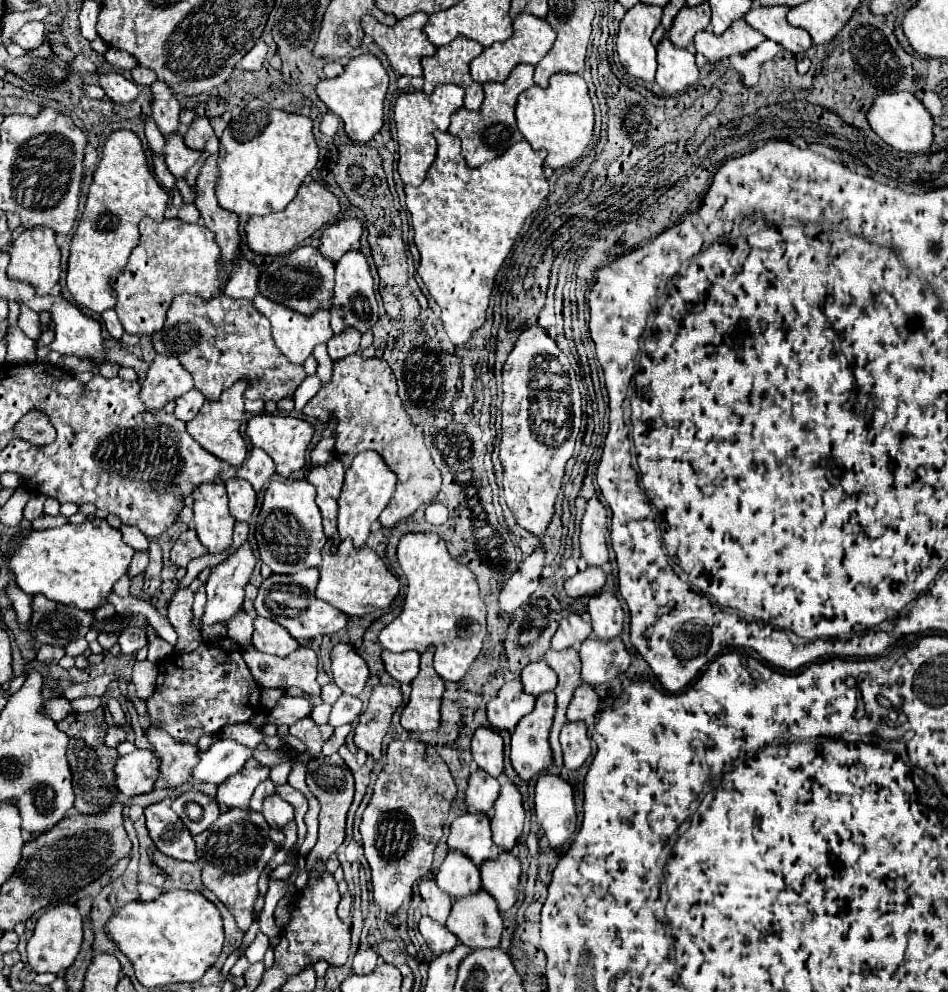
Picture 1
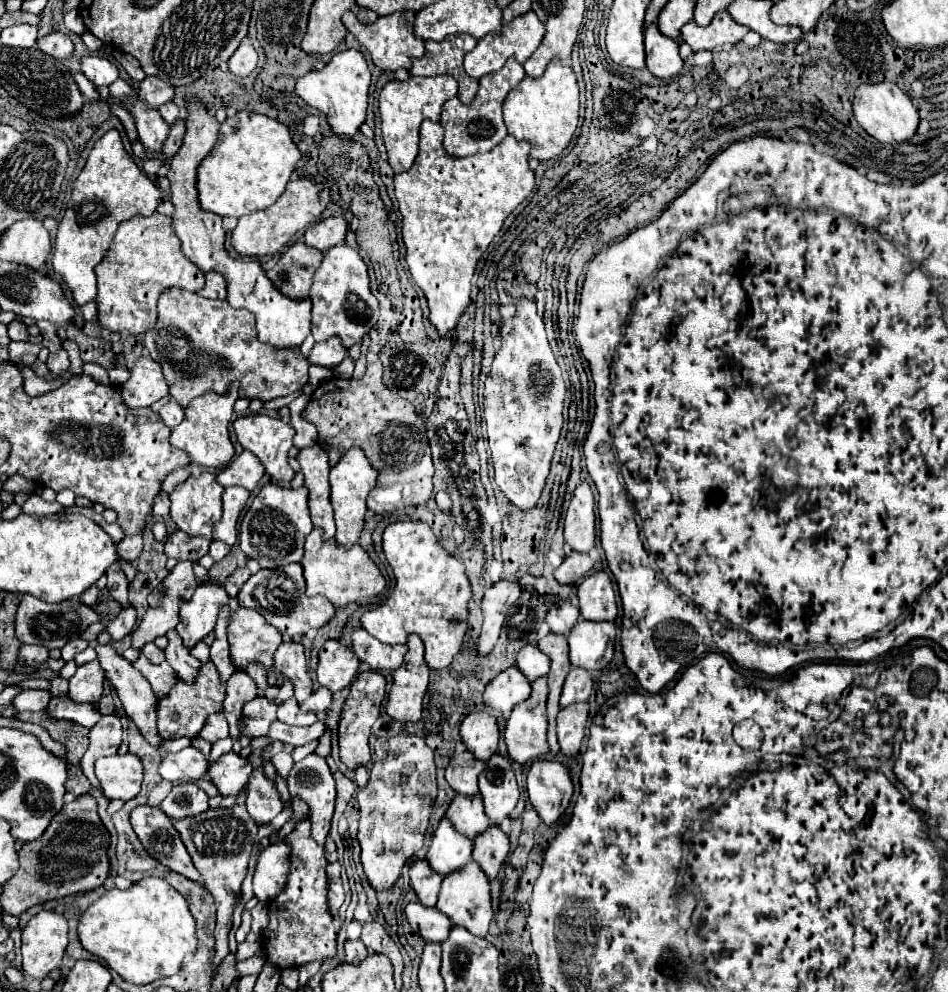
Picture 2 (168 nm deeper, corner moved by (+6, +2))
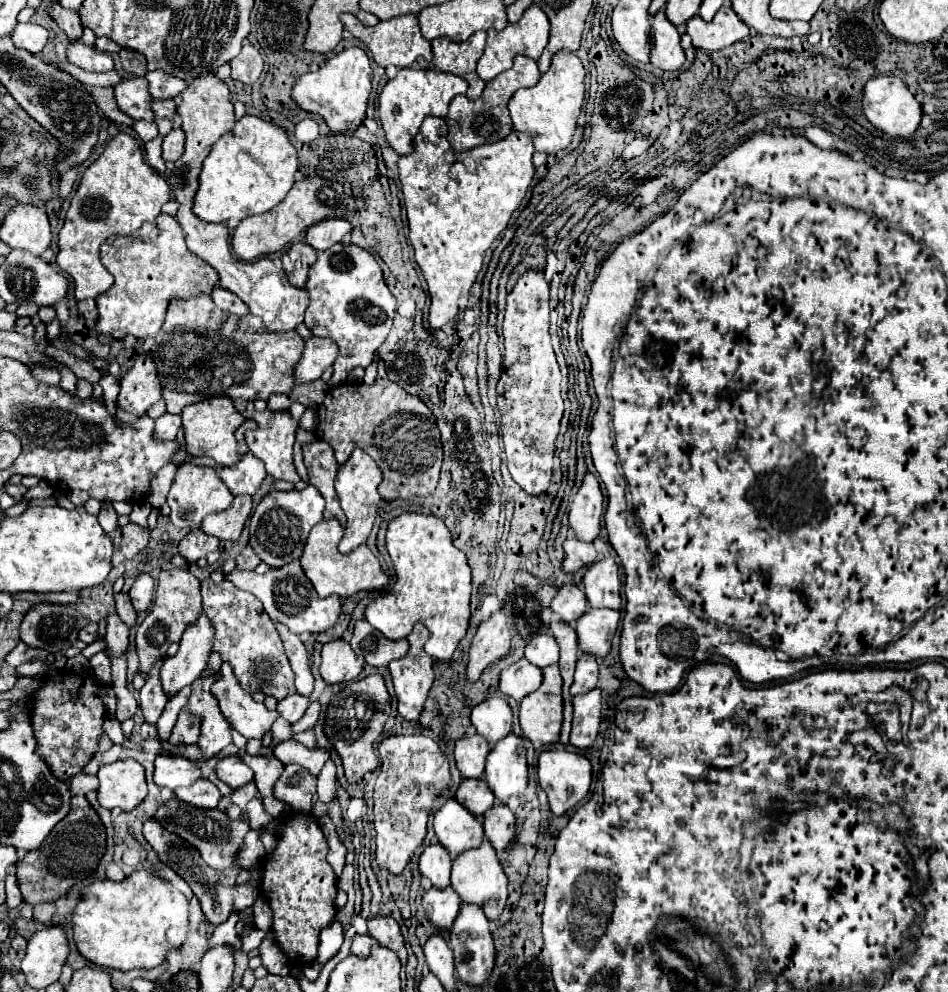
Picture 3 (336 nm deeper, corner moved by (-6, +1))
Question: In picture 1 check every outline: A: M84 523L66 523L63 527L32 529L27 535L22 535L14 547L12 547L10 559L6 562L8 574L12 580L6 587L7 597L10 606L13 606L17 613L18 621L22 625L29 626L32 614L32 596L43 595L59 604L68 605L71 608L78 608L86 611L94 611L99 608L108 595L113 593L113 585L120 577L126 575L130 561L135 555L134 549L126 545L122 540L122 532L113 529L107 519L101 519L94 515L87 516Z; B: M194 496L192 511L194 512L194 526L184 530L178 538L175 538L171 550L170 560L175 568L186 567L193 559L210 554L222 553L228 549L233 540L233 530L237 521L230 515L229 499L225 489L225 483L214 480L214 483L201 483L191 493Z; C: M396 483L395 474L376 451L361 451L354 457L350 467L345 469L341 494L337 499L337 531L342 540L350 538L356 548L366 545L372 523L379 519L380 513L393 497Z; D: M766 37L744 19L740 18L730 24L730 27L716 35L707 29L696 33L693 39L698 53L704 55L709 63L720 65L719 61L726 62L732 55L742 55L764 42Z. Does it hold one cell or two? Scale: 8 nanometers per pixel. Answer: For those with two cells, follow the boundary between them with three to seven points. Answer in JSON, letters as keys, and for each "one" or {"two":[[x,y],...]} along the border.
{"A":{"two":[[12,579],[23,592],[31,596]]},"B":{"two":[[193,529],[197,539],[209,551]]},"C":"one","D":"one"}

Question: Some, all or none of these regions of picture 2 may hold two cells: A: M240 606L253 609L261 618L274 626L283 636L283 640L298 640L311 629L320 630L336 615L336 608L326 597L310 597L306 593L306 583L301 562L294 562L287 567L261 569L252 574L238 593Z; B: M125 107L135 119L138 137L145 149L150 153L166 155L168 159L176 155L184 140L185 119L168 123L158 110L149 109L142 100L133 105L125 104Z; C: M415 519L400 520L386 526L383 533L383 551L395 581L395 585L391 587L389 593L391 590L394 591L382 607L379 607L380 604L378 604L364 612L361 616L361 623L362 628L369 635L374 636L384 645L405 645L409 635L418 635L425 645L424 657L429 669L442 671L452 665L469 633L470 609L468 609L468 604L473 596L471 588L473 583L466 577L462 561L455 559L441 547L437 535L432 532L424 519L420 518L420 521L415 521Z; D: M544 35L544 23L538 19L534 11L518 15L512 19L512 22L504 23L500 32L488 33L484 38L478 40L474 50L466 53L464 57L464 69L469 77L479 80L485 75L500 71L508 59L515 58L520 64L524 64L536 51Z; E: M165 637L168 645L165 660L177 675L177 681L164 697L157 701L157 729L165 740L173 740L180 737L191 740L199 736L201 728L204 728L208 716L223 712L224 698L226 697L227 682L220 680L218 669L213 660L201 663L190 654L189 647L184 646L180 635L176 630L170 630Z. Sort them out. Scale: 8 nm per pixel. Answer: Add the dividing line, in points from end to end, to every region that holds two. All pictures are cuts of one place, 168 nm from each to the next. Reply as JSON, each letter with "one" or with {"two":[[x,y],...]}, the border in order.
{"A":"one","B":{"two":[[171,124],[162,145],[164,154]]},"C":"one","D":"one","E":{"two":[[202,663],[191,682],[187,682],[179,677],[177,678]]}}

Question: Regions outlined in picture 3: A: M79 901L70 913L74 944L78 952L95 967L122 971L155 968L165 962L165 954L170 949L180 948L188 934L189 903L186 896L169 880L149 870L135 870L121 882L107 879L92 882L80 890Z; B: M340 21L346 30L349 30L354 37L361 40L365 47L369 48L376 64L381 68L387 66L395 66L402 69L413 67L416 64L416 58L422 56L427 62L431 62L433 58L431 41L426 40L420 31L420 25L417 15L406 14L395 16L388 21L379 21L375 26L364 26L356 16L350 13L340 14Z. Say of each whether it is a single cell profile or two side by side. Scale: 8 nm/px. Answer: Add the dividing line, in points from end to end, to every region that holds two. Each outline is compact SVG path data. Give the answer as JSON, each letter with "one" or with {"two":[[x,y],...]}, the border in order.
{"A":"one","B":"one"}

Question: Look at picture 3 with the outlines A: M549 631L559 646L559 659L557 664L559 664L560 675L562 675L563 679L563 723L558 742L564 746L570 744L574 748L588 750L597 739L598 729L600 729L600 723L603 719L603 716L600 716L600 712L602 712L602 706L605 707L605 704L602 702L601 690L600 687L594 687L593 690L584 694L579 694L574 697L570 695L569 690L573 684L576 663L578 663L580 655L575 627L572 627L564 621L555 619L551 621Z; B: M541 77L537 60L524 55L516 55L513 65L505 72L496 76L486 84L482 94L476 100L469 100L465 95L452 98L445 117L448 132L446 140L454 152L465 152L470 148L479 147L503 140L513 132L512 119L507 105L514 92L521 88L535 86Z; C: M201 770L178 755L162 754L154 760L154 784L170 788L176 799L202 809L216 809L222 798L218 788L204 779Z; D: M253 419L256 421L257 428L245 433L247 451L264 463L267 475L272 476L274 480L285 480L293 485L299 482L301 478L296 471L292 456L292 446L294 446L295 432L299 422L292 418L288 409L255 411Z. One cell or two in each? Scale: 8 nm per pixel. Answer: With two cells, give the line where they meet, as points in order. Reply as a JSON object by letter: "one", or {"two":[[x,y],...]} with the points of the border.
{"A":{"two":[[573,697],[572,719],[568,737],[569,743]]},"B":"one","C":{"two":[[200,776],[192,783],[181,785],[173,790]]},"D":"one"}

